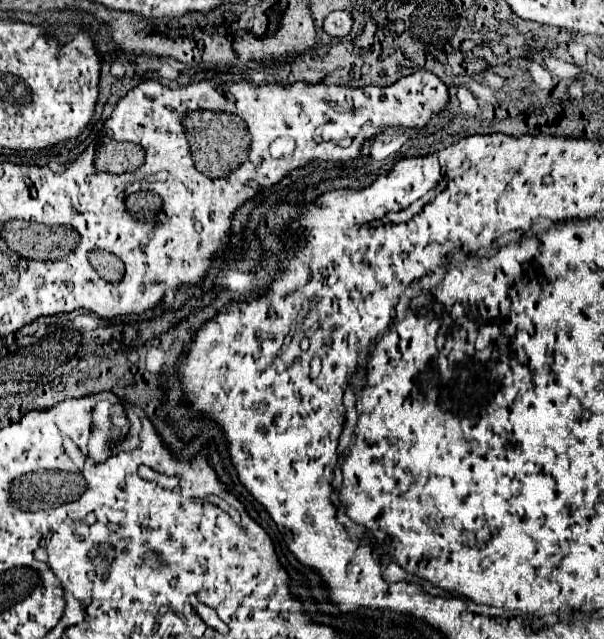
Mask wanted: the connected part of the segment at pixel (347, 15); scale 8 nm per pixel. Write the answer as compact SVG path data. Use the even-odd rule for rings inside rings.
M340 9L340 11L332 11L326 19L324 19L324 31L332 37L346 37L352 29L352 13L350 9Z

